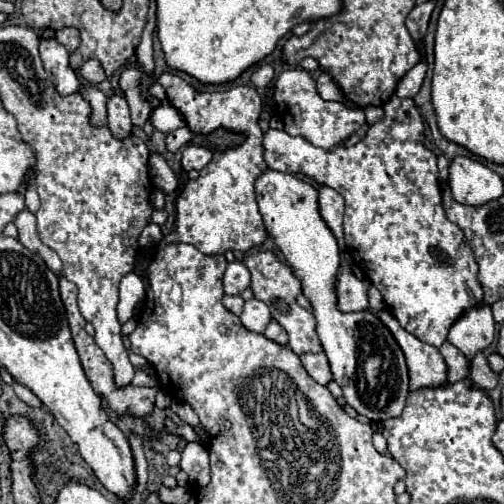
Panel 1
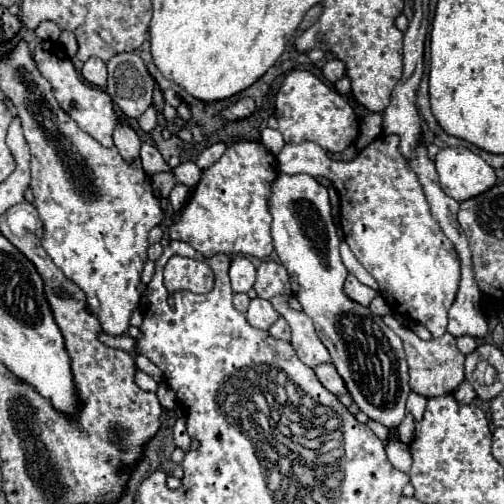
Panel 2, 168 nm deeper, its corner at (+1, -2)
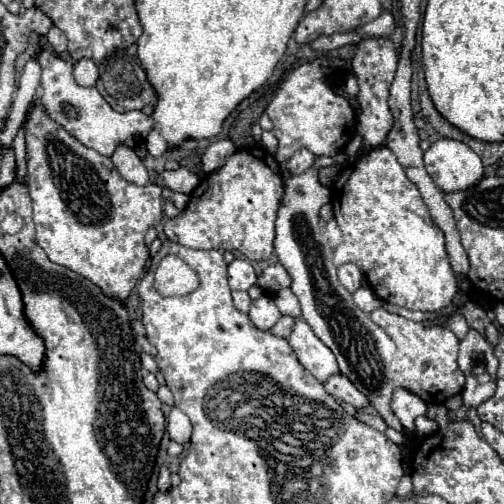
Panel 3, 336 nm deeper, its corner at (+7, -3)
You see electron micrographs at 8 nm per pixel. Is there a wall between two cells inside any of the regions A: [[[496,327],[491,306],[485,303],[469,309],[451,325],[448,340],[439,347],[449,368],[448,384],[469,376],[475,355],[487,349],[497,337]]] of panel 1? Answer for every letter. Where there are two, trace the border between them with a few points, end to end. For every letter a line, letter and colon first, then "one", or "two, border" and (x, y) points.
A: two, border (448, 339), (461, 353), (470, 366)

